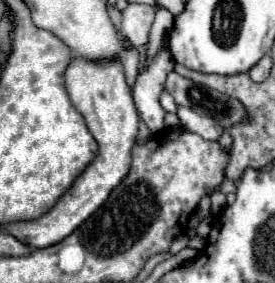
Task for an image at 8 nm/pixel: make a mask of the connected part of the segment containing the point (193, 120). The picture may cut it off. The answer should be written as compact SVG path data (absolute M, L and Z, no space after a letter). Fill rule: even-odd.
M177 107L177 117L179 117L183 129L203 137L205 141L217 141L223 133L223 127L213 117L199 115L199 113L191 111L189 107Z

